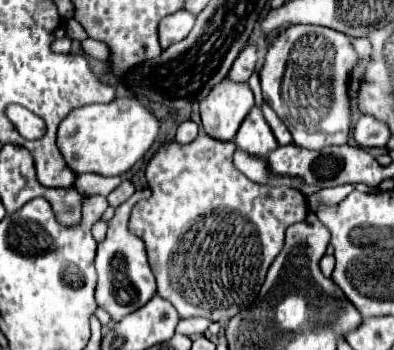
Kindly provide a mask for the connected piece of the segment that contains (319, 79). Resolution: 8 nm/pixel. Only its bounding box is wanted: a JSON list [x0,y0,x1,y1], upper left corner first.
[260,25,360,149]

